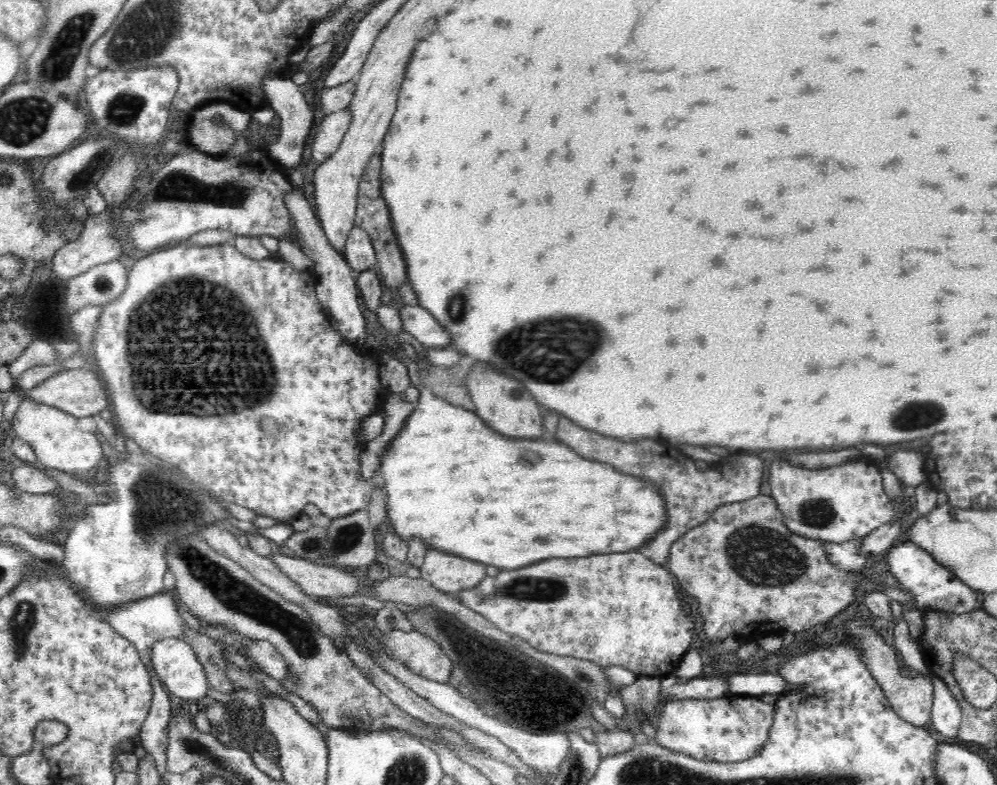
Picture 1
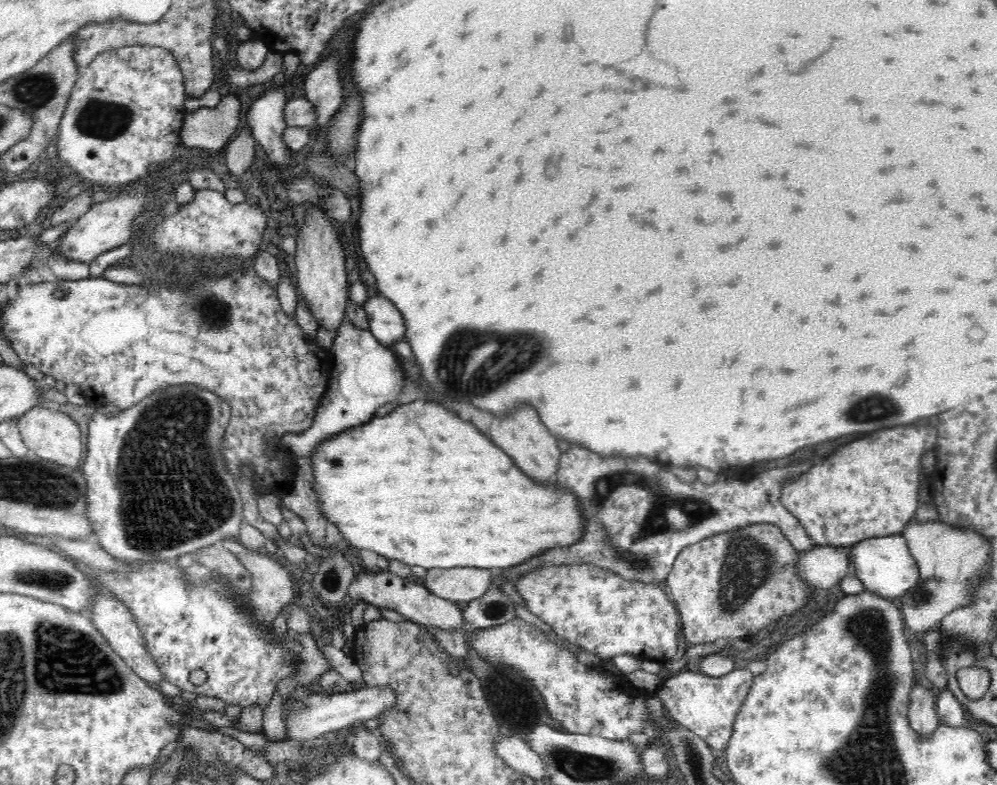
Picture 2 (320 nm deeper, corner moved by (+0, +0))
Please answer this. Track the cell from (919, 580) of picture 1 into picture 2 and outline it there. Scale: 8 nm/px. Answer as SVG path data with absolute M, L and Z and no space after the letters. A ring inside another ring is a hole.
M901 534L870 538L853 544L848 549L851 566L854 566L854 576L862 582L864 591L873 592L882 598L894 599L902 597L908 590L916 590L921 583L916 559Z

